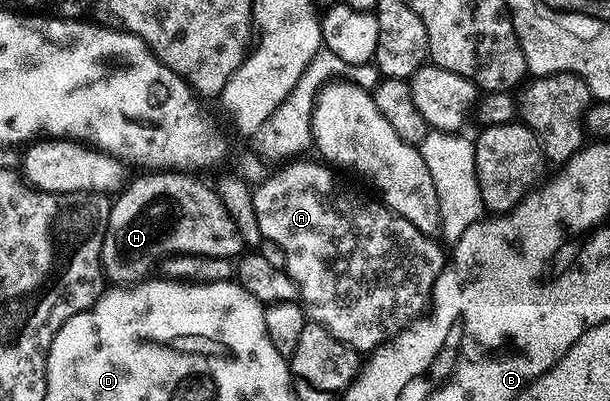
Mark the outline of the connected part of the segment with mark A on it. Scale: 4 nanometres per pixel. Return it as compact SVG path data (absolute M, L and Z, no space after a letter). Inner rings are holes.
M296 158L291 162L285 163L283 166L280 166L285 166L285 168L278 169L277 172L269 178L269 180L264 180L260 185L258 183L255 185L252 197L254 198L254 214L258 214L258 226L260 227L261 237L263 237L263 239L265 240L269 240L270 242L278 242L278 246L282 246L282 250L286 254L286 271L293 283L296 284L296 288L299 292L298 300L306 313L307 319L311 321L311 323L320 324L326 330L330 330L330 334L334 334L334 338L338 338L342 342L346 342L350 347L355 348L357 352L361 354L371 353L373 348L378 348L382 344L389 343L389 341L395 338L396 335L401 332L401 330L408 327L408 325L411 324L413 320L417 319L417 317L419 317L421 313L423 313L425 309L429 307L432 298L432 287L434 286L434 282L438 278L438 274L440 273L440 271L442 271L442 269L444 269L446 263L445 249L443 252L443 250L435 244L437 241L433 239L433 237L424 234L422 230L418 228L418 226L414 226L414 222L408 222L406 218L399 216L397 212L387 208L385 204L383 204L383 202L381 202L379 199L373 198L373 200L371 200L370 197L363 196L362 193L355 192L355 190L352 188L347 188L347 186L344 185L343 182L335 176L335 174L337 175L337 173L333 171L333 169L329 167L327 163L319 162L320 164L315 164L315 162L312 160L304 159L306 158Z

